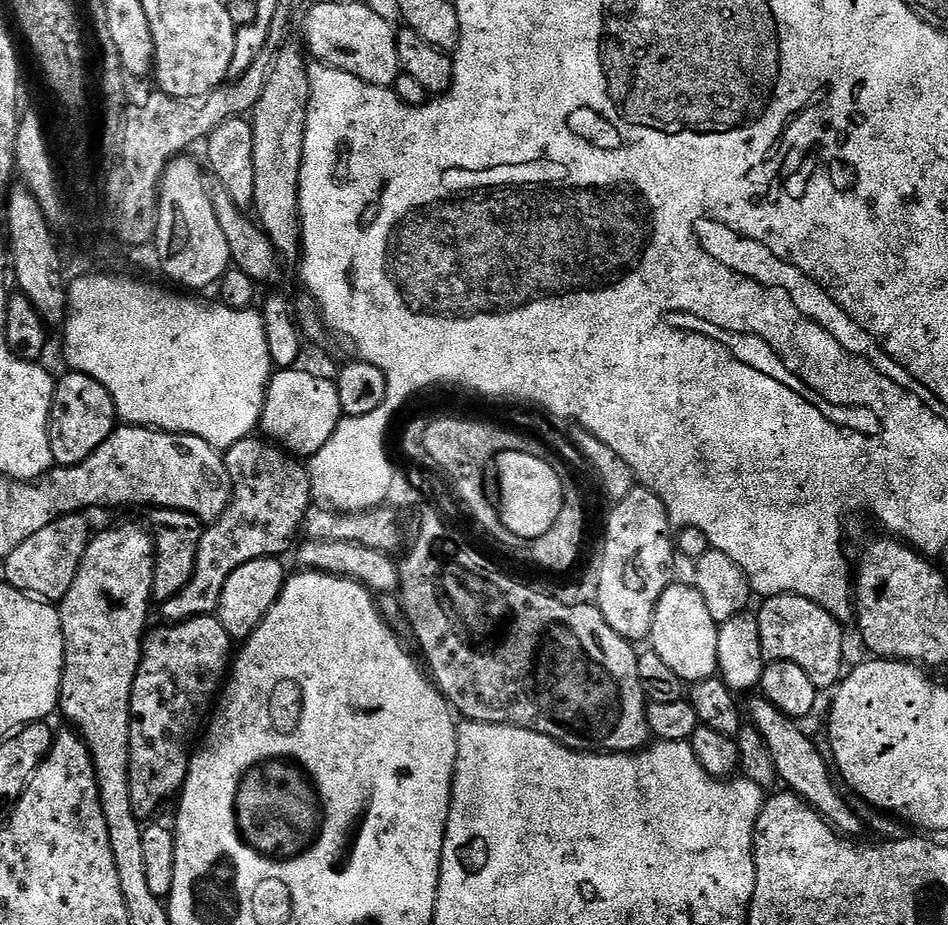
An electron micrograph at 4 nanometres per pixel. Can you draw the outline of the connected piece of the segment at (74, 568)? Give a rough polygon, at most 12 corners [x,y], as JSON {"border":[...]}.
{"border":[[83,515],[59,516],[3,557],[19,592],[59,602],[90,539]]}

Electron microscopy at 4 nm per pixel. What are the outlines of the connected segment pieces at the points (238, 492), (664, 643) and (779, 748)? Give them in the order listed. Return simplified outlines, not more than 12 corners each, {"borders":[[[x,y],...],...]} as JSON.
{"borders":[[[264,438],[223,453],[232,501],[204,528],[165,621],[219,609],[226,578],[283,557],[313,507],[307,467]],[[691,583],[658,598],[650,648],[685,682],[718,672],[718,625]],[[770,701],[746,704],[777,777],[837,832],[866,826],[817,741]]]}

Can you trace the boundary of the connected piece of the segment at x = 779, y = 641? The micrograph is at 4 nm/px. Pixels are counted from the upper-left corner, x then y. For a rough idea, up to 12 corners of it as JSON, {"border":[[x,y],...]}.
{"border":[[769,596],[755,618],[764,660],[816,689],[845,671],[841,621],[801,596]]}

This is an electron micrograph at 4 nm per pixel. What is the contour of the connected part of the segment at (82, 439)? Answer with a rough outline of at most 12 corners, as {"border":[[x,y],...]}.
{"border":[[68,370],[46,435],[61,468],[90,458],[118,426],[106,386]]}

